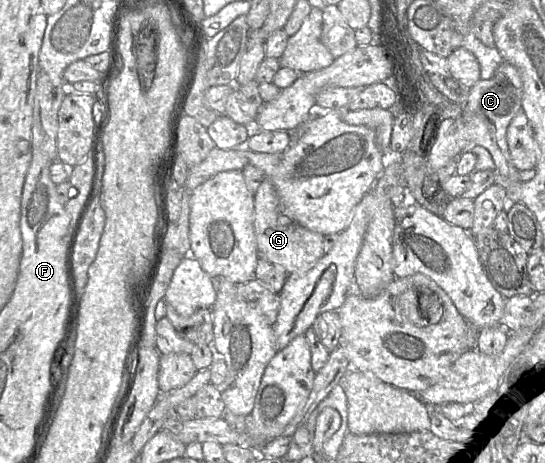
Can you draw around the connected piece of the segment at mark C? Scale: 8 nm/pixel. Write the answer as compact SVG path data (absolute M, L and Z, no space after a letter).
M506 61L499 65L492 78L479 80L470 88L461 115L441 122L428 156L430 167L439 170L463 153L472 151L476 146L482 146L492 155L498 174L511 182L520 182L520 171L513 165L509 153L507 128L522 110L522 92L523 84L518 70Z

